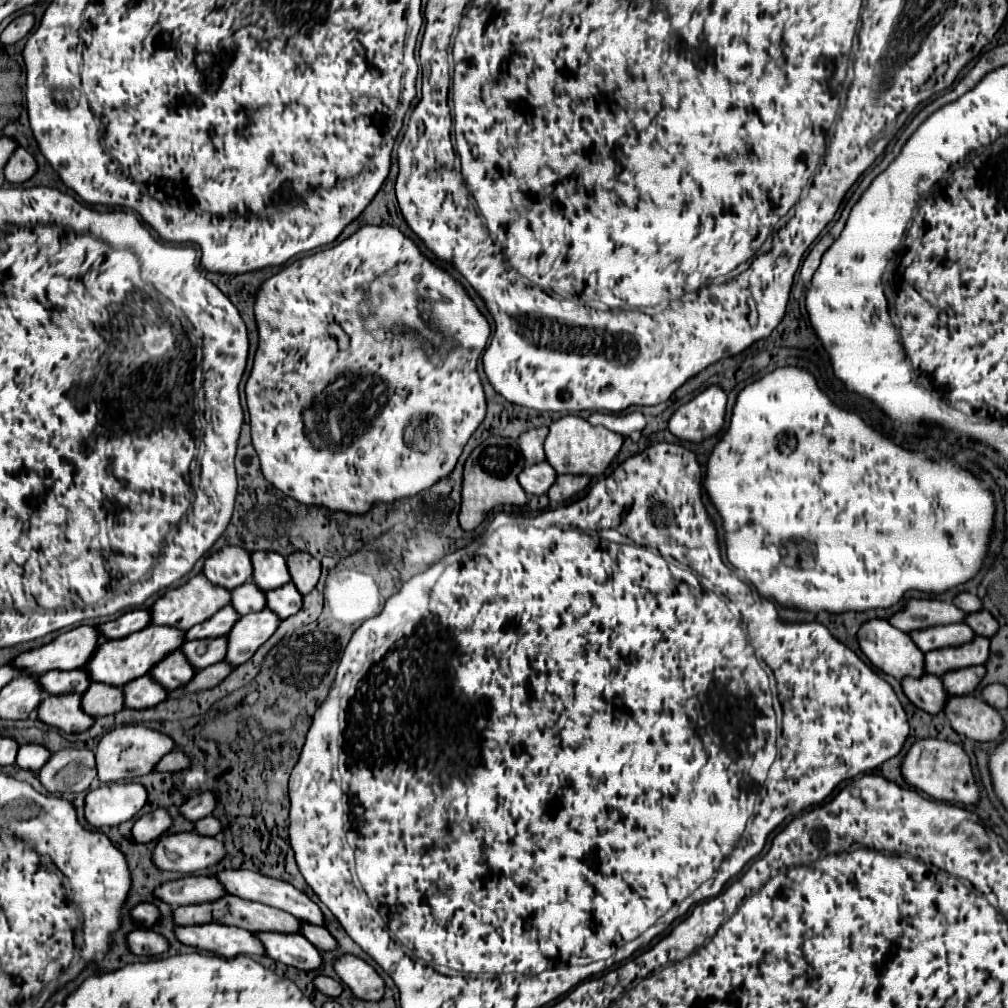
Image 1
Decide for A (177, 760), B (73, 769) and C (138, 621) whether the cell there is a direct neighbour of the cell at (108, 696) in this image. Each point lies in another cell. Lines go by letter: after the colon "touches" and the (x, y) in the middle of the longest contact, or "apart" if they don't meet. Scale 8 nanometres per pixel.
A: apart
B: apart
C: apart

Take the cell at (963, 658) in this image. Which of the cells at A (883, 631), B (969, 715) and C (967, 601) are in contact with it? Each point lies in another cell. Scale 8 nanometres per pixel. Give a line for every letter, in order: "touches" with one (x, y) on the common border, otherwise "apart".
A: touches (924, 664)
B: apart
C: apart

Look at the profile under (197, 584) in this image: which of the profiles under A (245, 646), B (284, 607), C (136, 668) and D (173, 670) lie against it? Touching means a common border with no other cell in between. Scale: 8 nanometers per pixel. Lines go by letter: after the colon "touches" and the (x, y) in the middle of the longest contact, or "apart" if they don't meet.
A: apart
B: apart
C: touches (170, 625)
D: apart

